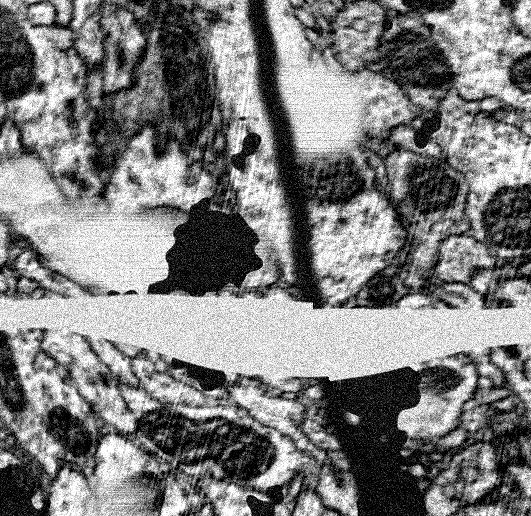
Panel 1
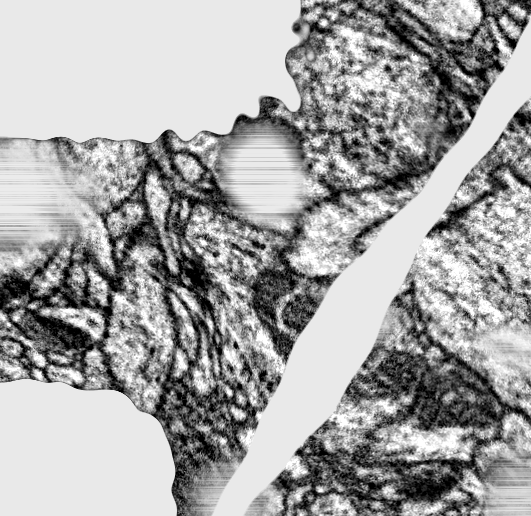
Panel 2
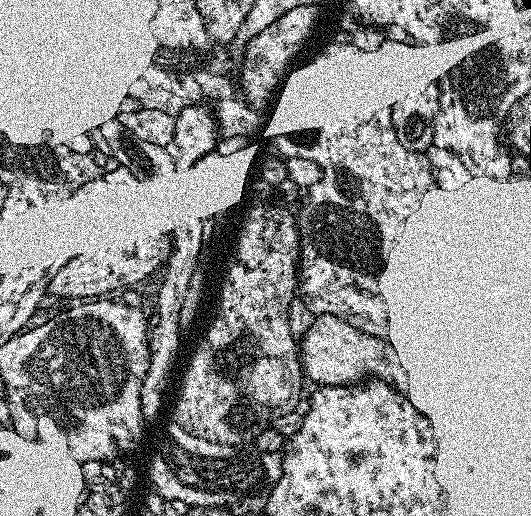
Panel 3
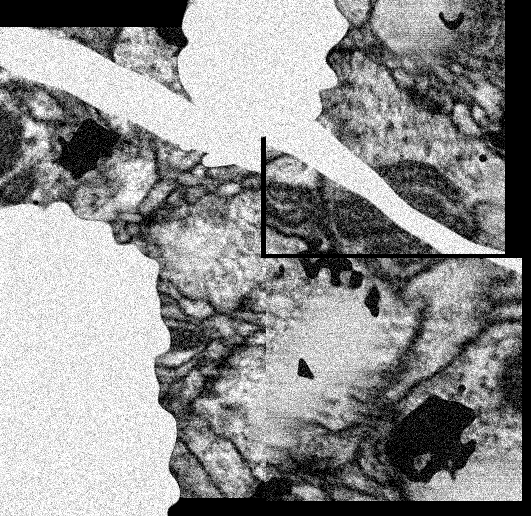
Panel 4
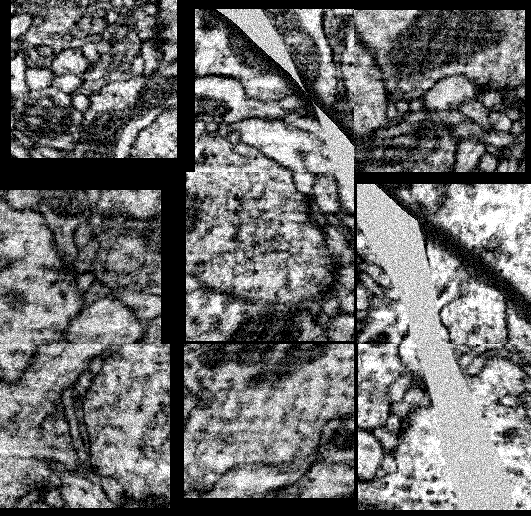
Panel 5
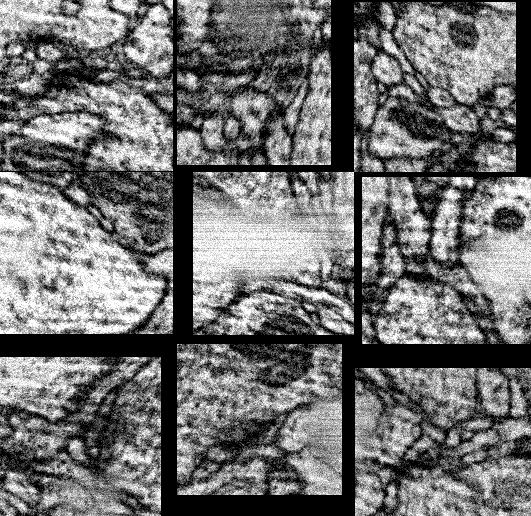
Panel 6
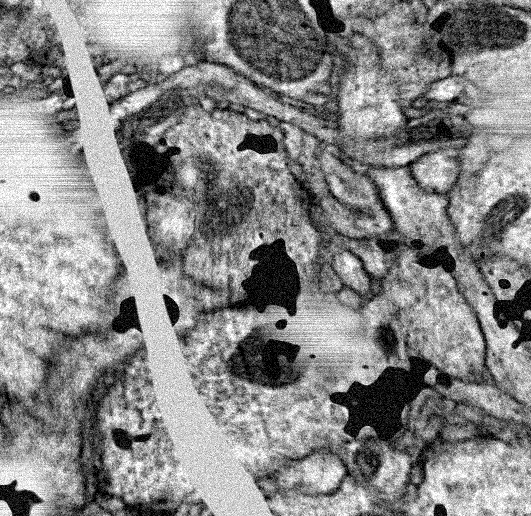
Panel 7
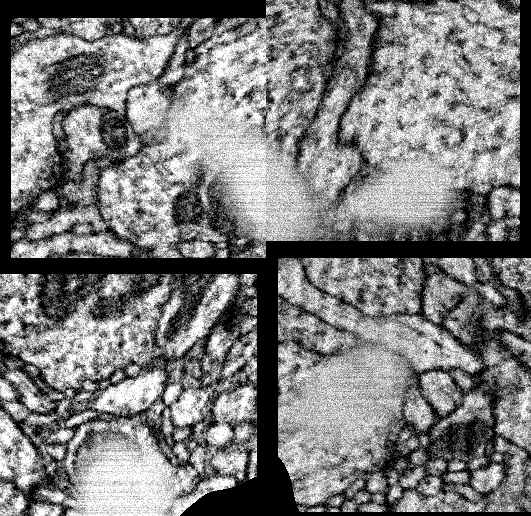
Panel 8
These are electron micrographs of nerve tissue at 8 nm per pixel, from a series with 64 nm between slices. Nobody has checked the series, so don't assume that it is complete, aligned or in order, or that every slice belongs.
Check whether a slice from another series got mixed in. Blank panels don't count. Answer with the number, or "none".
1

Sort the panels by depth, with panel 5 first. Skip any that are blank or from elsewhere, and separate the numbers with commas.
5, 3, 7, 8, 2, 6, 4

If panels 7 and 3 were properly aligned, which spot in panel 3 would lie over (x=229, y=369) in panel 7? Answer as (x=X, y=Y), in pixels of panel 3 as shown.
(x=372, y=271)

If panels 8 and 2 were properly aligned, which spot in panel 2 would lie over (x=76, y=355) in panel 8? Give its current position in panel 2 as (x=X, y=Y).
(x=249, y=358)

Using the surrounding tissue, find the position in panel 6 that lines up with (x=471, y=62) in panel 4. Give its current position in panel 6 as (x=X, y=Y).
(x=235, y=67)

